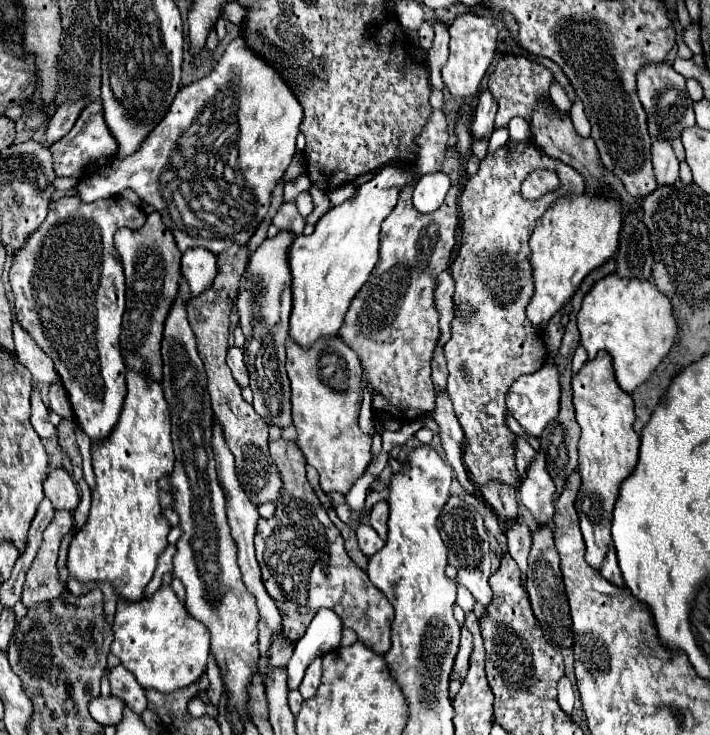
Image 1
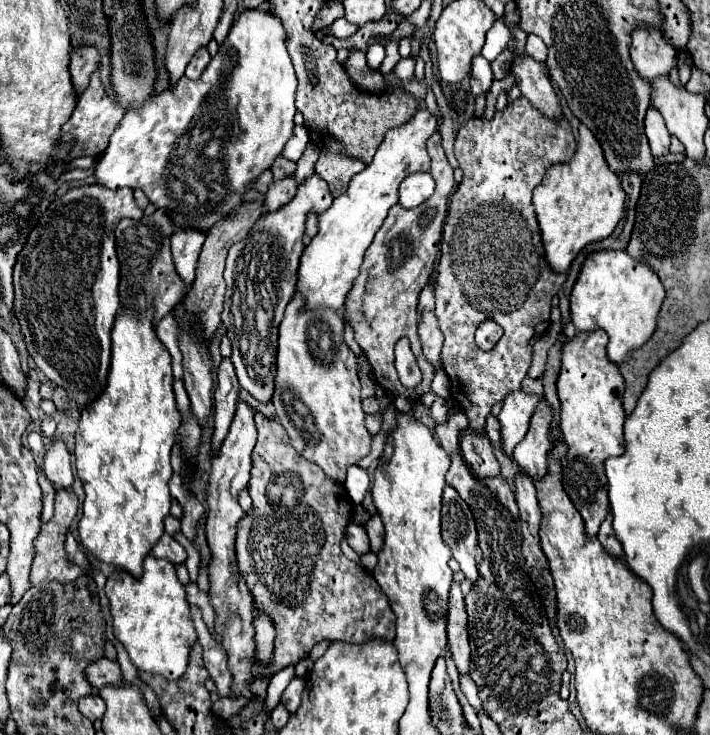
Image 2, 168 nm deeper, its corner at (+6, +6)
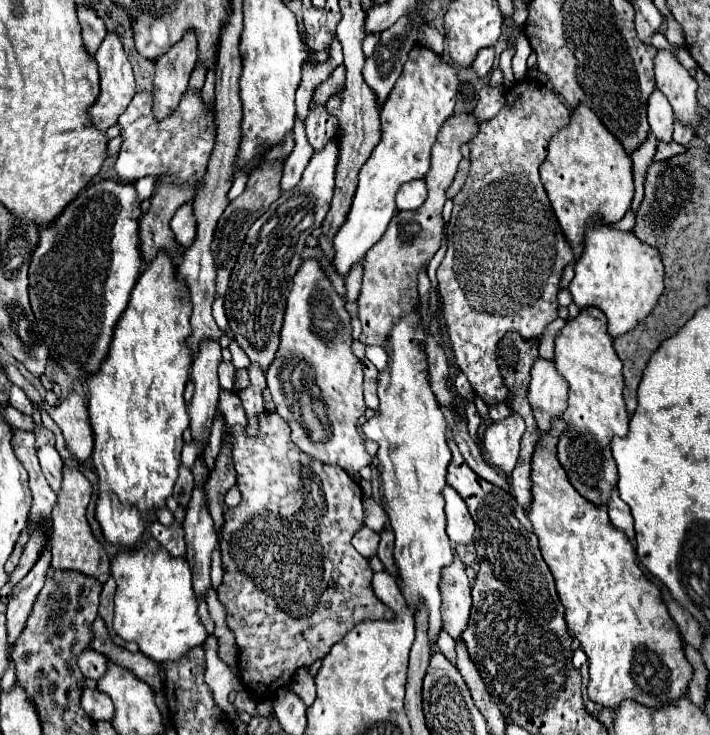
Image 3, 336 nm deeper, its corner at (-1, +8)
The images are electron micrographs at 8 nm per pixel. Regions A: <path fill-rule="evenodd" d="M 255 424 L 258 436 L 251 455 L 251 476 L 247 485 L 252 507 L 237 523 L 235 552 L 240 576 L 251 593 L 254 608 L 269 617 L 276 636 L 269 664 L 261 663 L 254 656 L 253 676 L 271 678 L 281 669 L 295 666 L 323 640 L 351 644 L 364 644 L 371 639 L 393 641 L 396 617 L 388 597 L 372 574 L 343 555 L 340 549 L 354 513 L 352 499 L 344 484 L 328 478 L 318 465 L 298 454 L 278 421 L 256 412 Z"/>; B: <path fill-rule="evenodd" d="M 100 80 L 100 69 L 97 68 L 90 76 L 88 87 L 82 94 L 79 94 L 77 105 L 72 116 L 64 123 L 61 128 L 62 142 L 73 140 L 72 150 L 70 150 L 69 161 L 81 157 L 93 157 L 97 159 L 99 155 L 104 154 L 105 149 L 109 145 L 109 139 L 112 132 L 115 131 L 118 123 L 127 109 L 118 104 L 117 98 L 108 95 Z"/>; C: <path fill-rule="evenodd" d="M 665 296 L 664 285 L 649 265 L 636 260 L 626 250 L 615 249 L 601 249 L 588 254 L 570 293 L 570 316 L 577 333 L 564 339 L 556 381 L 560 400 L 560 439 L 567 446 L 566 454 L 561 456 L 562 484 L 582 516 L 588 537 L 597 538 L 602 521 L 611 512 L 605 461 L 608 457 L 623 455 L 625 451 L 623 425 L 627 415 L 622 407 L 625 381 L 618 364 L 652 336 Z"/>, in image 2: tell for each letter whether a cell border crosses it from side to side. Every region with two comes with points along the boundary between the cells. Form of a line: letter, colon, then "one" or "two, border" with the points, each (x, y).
A: one
B: one
C: two, border (577, 332), (601, 328), (607, 334), (607, 357), (617, 364)

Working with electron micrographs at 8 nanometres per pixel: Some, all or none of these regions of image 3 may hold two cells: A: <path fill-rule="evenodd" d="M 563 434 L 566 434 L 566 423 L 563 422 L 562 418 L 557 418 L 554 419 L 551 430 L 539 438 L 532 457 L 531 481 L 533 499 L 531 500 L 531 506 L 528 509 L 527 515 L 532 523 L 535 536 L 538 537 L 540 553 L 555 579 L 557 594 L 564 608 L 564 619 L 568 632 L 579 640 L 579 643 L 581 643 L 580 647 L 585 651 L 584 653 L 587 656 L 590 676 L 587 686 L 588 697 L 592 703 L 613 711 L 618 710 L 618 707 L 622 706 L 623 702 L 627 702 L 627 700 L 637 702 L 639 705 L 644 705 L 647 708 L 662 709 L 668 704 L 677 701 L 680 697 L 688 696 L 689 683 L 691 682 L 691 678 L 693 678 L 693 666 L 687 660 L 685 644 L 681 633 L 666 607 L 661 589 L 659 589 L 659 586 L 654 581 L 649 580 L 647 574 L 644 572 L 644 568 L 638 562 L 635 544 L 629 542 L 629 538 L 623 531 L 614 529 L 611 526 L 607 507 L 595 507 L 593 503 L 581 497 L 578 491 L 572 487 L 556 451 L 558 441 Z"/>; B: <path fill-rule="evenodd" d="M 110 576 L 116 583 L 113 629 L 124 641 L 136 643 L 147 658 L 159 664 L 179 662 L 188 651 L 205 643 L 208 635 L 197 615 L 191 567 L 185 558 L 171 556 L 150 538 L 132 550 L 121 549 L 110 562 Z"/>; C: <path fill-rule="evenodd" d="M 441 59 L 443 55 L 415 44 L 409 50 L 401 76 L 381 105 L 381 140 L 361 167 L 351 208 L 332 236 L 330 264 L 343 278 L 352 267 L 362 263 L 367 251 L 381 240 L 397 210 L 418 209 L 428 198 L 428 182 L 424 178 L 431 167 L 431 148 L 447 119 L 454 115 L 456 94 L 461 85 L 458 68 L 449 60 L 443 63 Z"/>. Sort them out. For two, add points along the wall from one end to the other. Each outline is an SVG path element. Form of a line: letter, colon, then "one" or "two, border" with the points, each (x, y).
A: one
B: one
C: two, border (423, 179), (415, 178), (408, 180), (396, 191), (395, 203), (397, 209)

